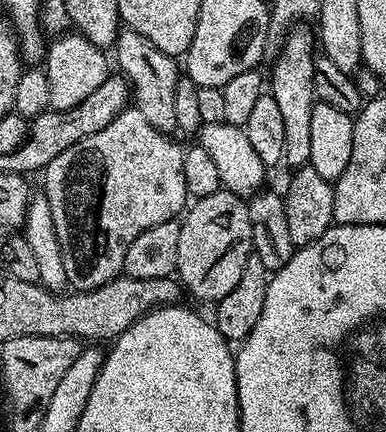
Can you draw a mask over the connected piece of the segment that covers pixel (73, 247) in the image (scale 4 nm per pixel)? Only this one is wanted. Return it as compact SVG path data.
M126 109L111 125L103 125L99 133L83 137L83 141L71 145L71 149L63 149L55 161L45 166L43 193L51 205L55 233L59 233L59 245L63 249L67 284L73 291L90 291L117 278L125 270L127 249L139 233L147 233L147 229L155 225L177 219L186 210L190 196L183 181L185 151L169 139L172 138L166 132L150 125L143 113Z

